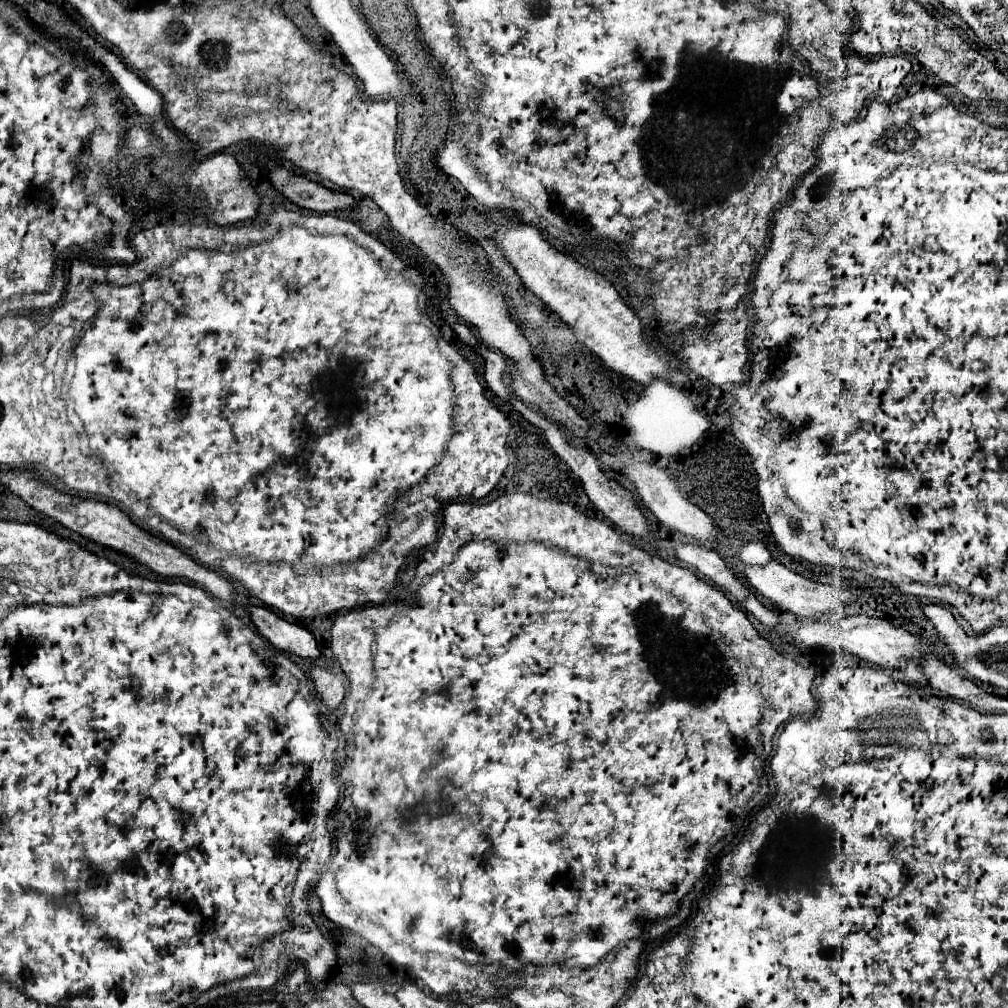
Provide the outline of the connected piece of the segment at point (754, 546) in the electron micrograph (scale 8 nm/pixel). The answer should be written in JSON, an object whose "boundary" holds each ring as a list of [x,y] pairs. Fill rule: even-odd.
{"boundary":[[[750,542],[750,544],[744,544],[738,552],[738,560],[742,564],[750,564],[750,566],[764,566],[772,560],[770,552],[766,550],[766,546],[762,542]]]}

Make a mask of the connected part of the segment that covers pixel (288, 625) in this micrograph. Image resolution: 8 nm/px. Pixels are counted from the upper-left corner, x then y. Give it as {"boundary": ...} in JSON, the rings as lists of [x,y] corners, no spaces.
{"boundary":[[[250,606],[250,618],[254,626],[260,630],[260,634],[268,638],[276,648],[292,652],[302,658],[320,656],[314,636],[308,630],[300,628],[298,624],[284,620],[276,616],[272,610],[262,608],[262,606]]]}

